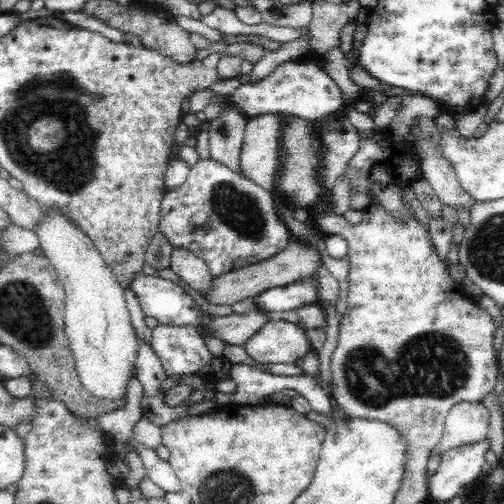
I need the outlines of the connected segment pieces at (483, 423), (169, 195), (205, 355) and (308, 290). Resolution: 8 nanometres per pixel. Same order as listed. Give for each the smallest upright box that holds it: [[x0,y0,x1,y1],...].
[[428,402,489,456],[159,157,290,277],[151,325,212,376],[250,278,319,317]]

